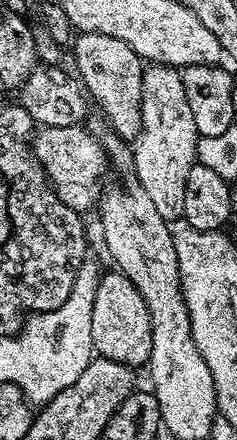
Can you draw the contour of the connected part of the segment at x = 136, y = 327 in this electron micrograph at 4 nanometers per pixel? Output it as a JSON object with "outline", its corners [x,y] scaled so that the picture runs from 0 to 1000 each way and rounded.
{"outline":[[[464,614],[451,627],[443,620],[418,634],[405,677],[388,686],[388,777],[397,800],[439,814],[473,814],[473,823],[506,823],[570,841],[595,839],[595,827],[599,834],[629,830],[641,805],[641,732],[624,714],[624,695],[591,668],[591,659],[574,659],[574,650],[553,636],[494,614]]]}

